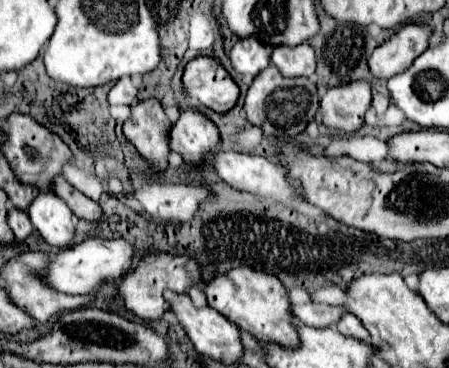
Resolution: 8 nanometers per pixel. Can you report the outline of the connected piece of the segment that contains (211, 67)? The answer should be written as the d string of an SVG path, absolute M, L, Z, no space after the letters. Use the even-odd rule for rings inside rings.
M211 56L193 58L185 66L183 88L187 96L219 114L229 112L239 98L239 86L223 64Z

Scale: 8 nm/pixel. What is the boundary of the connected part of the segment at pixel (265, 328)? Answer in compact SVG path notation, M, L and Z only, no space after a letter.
M237 266L233 270L227 270L225 274L217 274L211 280L203 280L199 284L203 290L207 304L215 308L219 314L225 314L229 322L233 322L237 328L249 332L259 342L275 342L287 348L295 348L299 344L297 330L291 324L289 314L289 302L283 290L283 284L277 280L277 276L255 270L251 266Z

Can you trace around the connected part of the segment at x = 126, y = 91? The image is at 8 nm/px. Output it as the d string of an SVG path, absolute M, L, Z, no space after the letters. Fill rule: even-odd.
M121 78L121 82L117 82L109 94L107 94L109 104L135 104L137 100L137 86L131 78Z

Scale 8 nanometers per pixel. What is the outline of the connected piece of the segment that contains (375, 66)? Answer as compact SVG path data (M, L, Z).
M405 24L397 34L373 50L369 56L369 68L383 80L407 70L411 62L427 50L431 34L429 24Z

